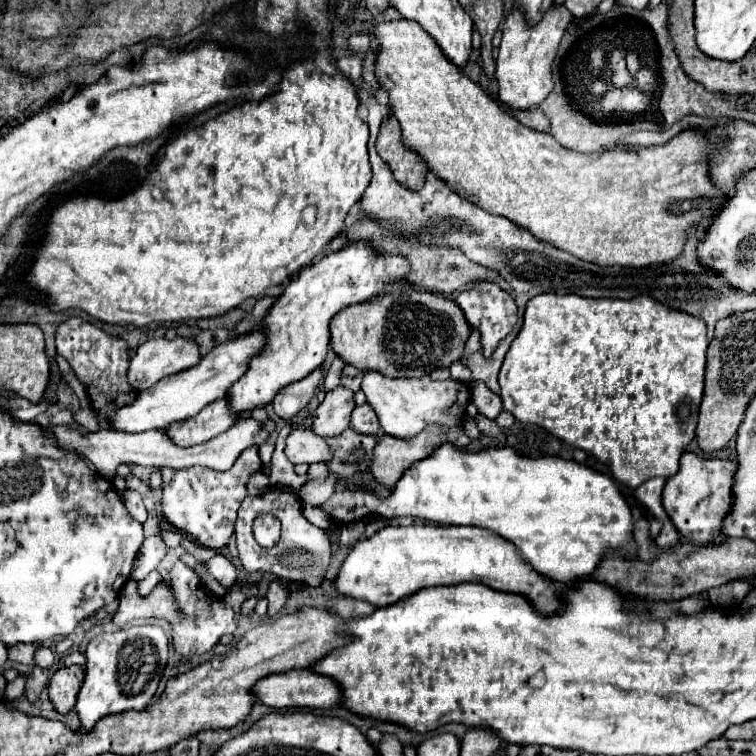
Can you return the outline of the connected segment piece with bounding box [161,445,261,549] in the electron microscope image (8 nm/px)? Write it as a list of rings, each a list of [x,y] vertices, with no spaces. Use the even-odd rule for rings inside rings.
[[[253,445],[241,453],[235,465],[229,471],[213,471],[213,469],[161,469],[163,475],[163,515],[169,519],[173,527],[189,533],[195,541],[205,547],[219,549],[229,543],[229,537],[235,529],[235,517],[241,501],[245,499],[245,483],[251,473],[261,469],[259,449]]]

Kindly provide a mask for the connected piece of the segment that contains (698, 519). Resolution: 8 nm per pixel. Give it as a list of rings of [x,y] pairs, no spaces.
[[[683,453],[679,471],[665,483],[663,509],[685,539],[707,545],[723,533],[721,525],[733,507],[735,473],[737,463],[729,459],[701,459],[695,453]]]

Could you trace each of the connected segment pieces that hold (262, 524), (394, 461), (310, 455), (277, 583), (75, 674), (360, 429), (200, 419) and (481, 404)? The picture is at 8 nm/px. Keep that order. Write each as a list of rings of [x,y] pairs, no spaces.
[[[271,515],[267,517],[259,517],[255,521],[255,539],[259,541],[259,545],[263,547],[273,547],[279,541],[279,521],[273,519]]]
[[[429,425],[425,427],[417,437],[411,437],[411,439],[399,439],[399,437],[393,437],[393,435],[387,435],[383,433],[379,439],[377,439],[377,445],[373,449],[373,461],[371,461],[371,471],[373,475],[377,477],[379,483],[383,483],[385,487],[393,487],[395,481],[399,481],[401,473],[415,461],[427,457],[437,445],[445,443],[445,441],[451,441],[455,443],[457,447],[467,447],[471,443],[471,439],[465,435],[465,431],[461,427],[445,427],[445,425]]]
[[[293,429],[287,435],[285,455],[291,463],[325,463],[329,461],[329,447],[323,437],[315,435],[311,429]]]
[[[273,579],[267,587],[267,601],[269,601],[269,617],[275,617],[283,605],[287,603],[289,599],[289,593],[287,593],[287,587],[283,583],[283,579]]]
[[[71,665],[71,667],[61,667],[49,681],[49,699],[53,701],[55,709],[59,713],[69,713],[75,707],[77,699],[77,689],[81,687],[83,681],[83,667],[81,665]]]
[[[367,403],[353,409],[351,427],[357,433],[365,433],[365,435],[379,435],[381,433],[381,425],[379,425],[379,419],[377,419],[377,413]]]
[[[227,399],[213,401],[205,409],[201,409],[195,417],[185,421],[177,421],[167,427],[167,433],[177,445],[197,445],[207,443],[209,439],[225,433],[239,421],[239,413],[235,413]]]
[[[473,381],[471,385],[471,401],[475,403],[475,407],[479,409],[481,415],[485,415],[487,419],[495,419],[497,413],[501,411],[501,397],[495,395],[487,385],[483,385],[481,381]]]

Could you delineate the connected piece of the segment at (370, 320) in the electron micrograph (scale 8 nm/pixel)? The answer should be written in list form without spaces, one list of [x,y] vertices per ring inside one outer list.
[[[411,287],[393,289],[377,301],[365,301],[365,305],[353,305],[333,317],[331,325],[331,349],[345,361],[361,371],[377,369],[385,377],[423,377],[435,369],[447,369],[461,359],[465,343],[471,335],[471,325],[465,321],[461,307],[437,293],[415,291]]]

